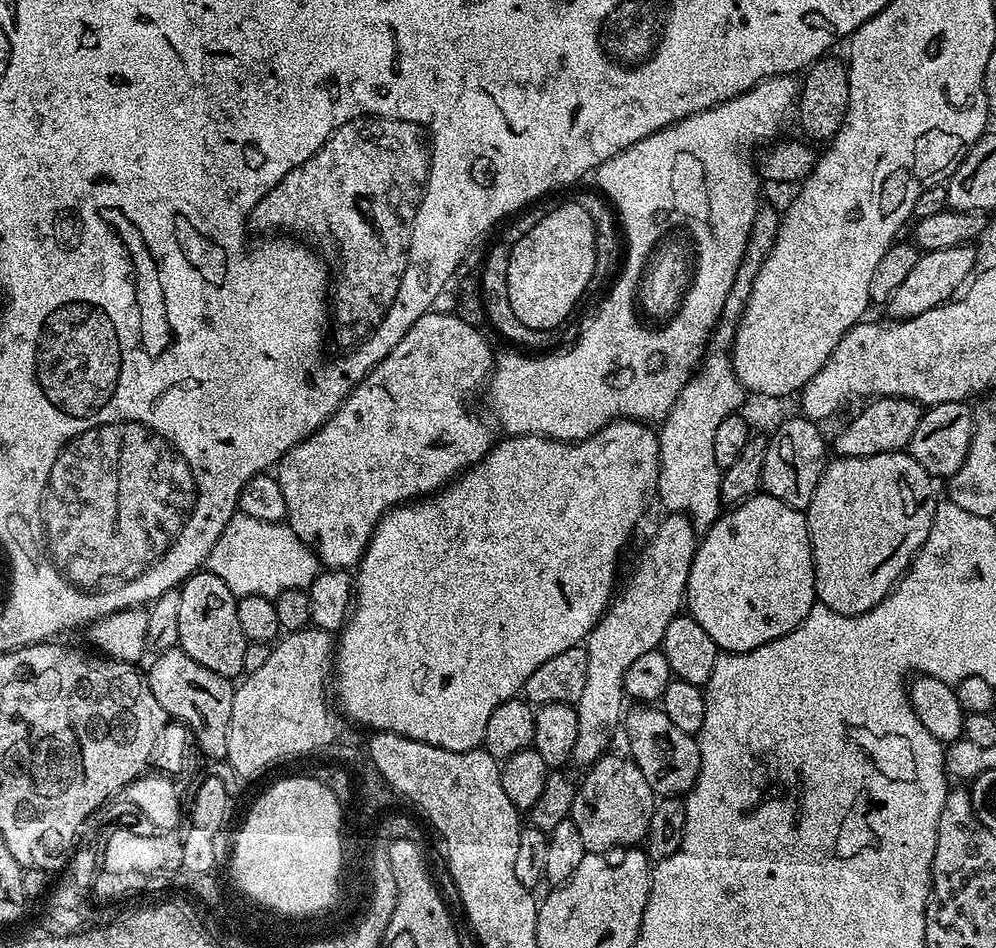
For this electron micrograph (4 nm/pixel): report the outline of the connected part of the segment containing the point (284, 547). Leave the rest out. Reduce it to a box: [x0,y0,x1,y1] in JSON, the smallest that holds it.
[206,514,322,598]

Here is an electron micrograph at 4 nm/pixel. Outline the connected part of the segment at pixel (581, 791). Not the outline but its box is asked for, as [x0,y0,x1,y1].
[570,754,658,854]

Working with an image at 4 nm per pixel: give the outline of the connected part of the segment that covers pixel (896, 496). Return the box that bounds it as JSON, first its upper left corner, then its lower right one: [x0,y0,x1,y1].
[806,450,934,616]

